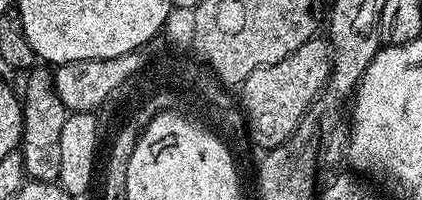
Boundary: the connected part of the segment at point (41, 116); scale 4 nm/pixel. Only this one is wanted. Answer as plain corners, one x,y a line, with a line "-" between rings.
33,67
27,76
28,81
24,84
24,92
22,88
24,125
18,151
25,173
31,179
56,182
59,181
62,170
62,126
66,126
66,118
70,113
68,107
62,102
62,98
58,98
51,67

